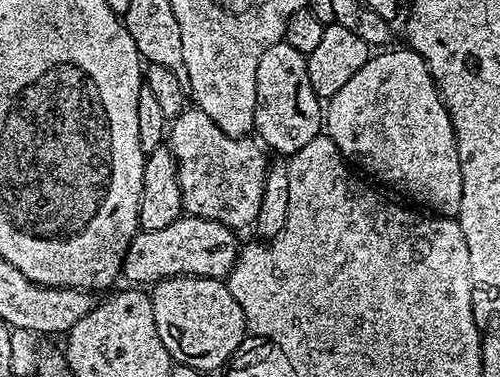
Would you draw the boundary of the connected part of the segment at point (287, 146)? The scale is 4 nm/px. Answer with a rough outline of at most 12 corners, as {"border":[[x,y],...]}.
{"border":[[285,42],[257,62],[254,131],[290,158],[325,108],[306,55]]}

